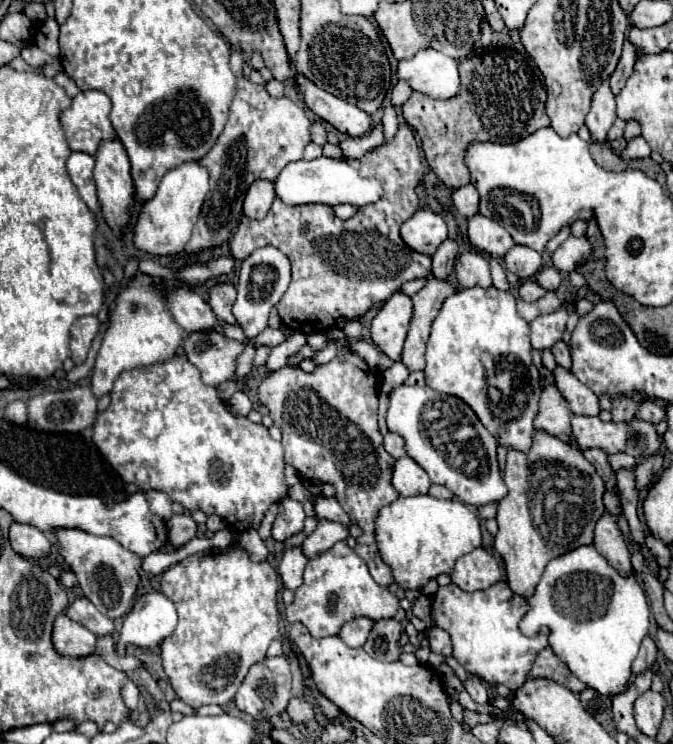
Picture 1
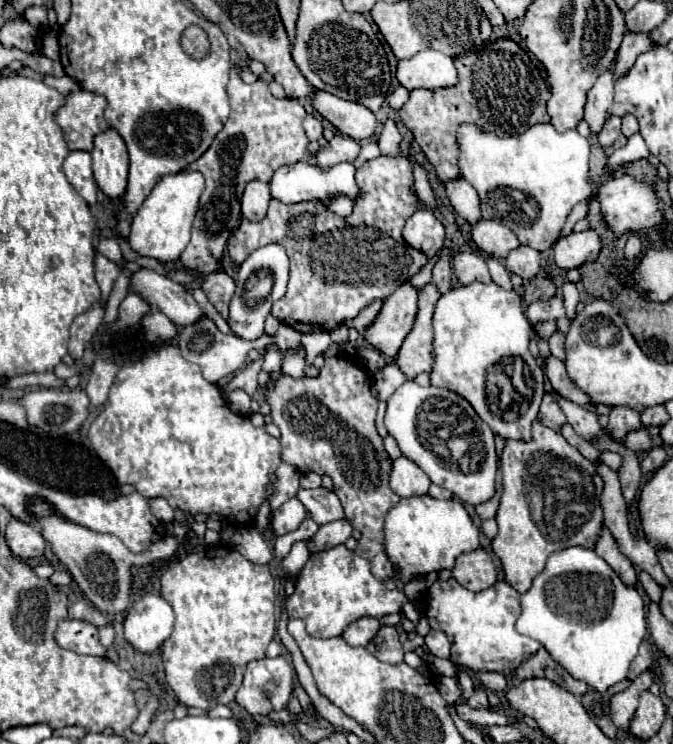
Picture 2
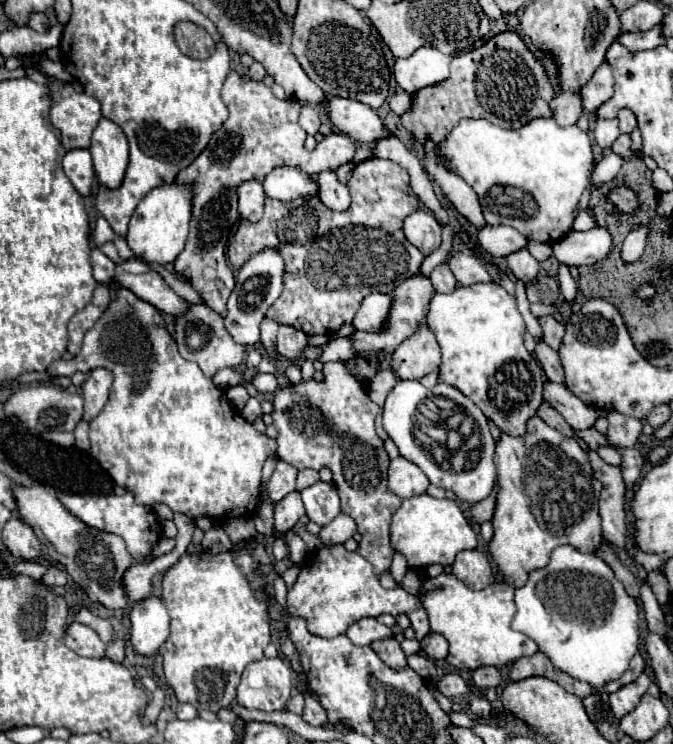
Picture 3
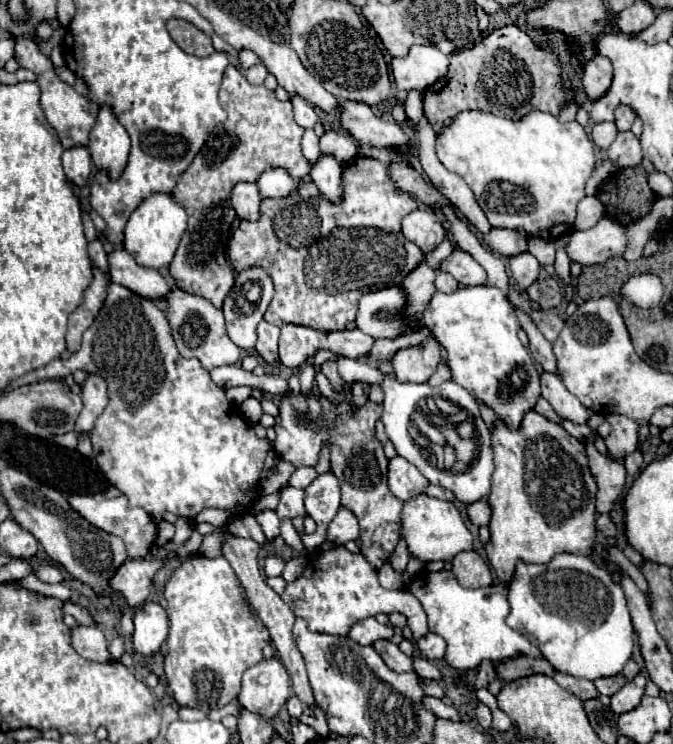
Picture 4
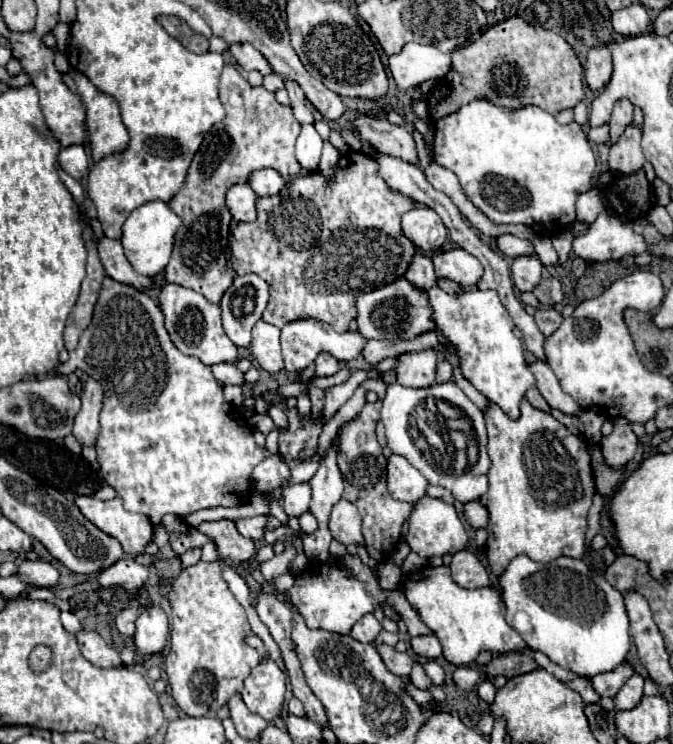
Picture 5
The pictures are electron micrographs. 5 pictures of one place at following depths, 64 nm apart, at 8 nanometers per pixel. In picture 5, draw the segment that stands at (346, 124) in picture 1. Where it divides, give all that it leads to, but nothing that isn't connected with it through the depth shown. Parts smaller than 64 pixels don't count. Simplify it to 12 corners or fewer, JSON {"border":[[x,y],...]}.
{"border":[[362,114],[352,126],[382,154],[416,164],[412,134]]}

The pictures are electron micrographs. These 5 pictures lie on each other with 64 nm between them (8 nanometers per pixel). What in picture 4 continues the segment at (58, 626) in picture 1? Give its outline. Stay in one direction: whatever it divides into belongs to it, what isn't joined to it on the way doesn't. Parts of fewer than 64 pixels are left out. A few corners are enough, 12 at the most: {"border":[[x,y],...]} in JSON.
{"border":[[72,628],[72,648],[94,662],[112,660],[102,630]]}

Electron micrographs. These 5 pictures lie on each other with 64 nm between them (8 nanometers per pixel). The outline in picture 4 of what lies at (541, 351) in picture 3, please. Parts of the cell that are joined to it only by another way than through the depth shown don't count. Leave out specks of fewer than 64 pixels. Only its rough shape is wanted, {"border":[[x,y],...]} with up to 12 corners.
{"border":[[518,310],[530,338],[530,354],[550,374],[558,374],[552,344],[544,340],[528,314]]}

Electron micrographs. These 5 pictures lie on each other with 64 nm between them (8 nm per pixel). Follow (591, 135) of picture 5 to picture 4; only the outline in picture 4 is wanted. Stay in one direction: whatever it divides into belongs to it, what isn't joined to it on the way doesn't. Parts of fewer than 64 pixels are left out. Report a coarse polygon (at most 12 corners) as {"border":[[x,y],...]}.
{"border":[[613,121],[598,122],[592,128],[592,140],[606,148],[618,136]]}

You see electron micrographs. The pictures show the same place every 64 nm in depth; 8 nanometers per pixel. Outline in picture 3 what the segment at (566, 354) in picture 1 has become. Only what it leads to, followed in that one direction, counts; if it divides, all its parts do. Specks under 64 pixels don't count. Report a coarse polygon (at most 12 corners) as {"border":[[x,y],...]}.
{"border":[[550,316],[540,318],[544,342],[558,352],[564,326]]}

